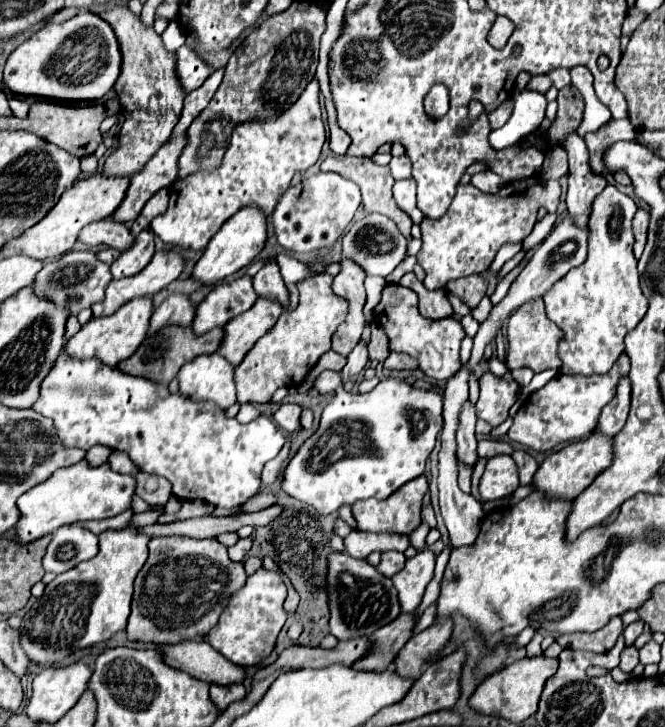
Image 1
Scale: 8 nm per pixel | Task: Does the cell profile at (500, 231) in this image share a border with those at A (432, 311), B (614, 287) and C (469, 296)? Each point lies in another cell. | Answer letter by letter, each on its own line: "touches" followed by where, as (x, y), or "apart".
A: touches (433, 288)
B: apart
C: touches (460, 277)

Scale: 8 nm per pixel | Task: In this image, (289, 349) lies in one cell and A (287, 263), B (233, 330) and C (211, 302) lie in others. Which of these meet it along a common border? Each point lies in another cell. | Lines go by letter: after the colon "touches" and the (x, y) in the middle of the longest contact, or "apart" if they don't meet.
A: touches (288, 287)
B: touches (267, 330)
C: touches (253, 288)

